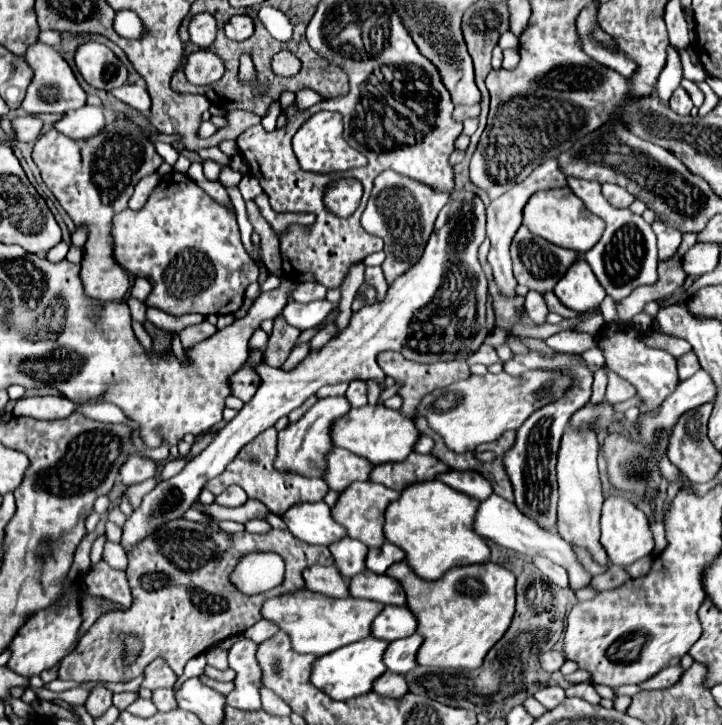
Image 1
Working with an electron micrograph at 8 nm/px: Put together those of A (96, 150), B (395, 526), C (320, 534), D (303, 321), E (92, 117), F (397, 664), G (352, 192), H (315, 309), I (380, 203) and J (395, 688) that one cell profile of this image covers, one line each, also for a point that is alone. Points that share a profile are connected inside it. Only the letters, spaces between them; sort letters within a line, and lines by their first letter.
A
B
C
D H
E
F
G
I
J

